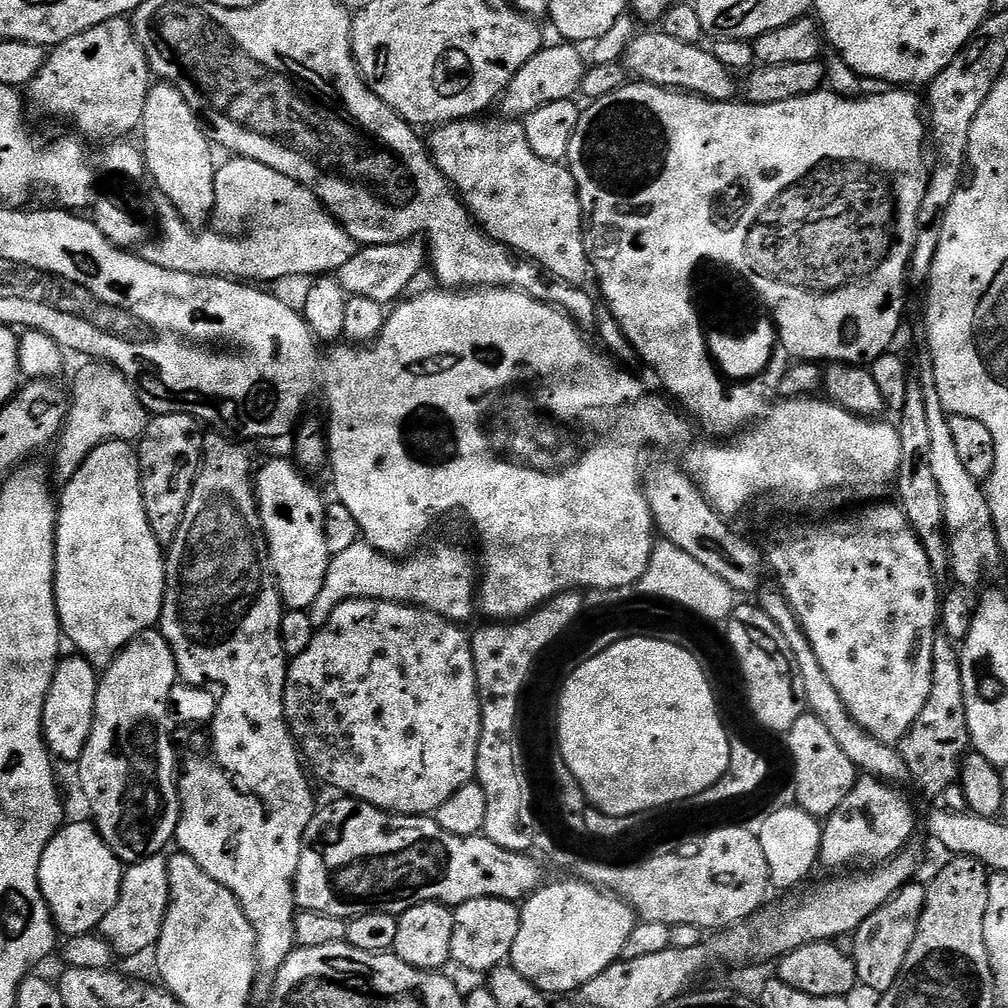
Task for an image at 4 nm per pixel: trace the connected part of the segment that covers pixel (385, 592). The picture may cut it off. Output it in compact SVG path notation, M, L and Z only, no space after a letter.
M358 542L350 546L350 550L342 550L342 554L329 559L326 582L322 582L318 598L314 598L312 607L307 609L308 617L312 619L313 624L319 626L325 624L338 605L347 600L392 600L396 604L414 604L418 608L428 608L431 612L446 617L447 620L465 622L464 620L471 618L472 608L474 612L478 604L477 561L475 564L471 554L460 544L436 544L433 548L426 548L407 558L387 556L366 542Z

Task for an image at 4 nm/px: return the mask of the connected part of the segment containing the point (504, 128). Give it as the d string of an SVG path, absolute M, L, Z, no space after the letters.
M469 118L442 124L435 129L430 139L432 161L460 194L469 214L483 228L486 235L504 244L511 251L536 261L541 268L550 270L560 280L581 286L590 280L588 247L584 244L586 235L586 208L576 193L576 183L571 171L563 163L538 158L526 142L523 123L483 124L483 119Z

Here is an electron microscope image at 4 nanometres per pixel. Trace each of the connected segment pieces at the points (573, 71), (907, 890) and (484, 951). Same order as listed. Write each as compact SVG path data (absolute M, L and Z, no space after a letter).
M556 42L556 45L545 46L540 49L518 74L508 83L508 88L499 101L498 108L505 112L508 118L523 118L529 116L538 106L546 102L573 99L580 92L580 83L584 77L586 65L576 45L571 42Z
M923 883L908 884L897 890L882 906L878 906L878 910L874 910L874 914L870 914L870 918L866 918L866 922L862 922L862 926L856 929L856 949L851 949L850 955L856 962L856 977L859 983L881 993L896 987L910 954L910 946L914 946L927 894L928 889Z
M474 898L455 905L454 934L450 942L452 960L468 972L491 973L511 957L514 938L520 929L520 908L511 900L502 898Z

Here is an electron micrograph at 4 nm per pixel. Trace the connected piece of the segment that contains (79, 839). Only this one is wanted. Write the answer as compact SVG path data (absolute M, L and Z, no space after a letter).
M65 823L46 846L38 870L44 901L52 911L57 929L63 935L65 932L68 938L99 929L102 918L106 918L106 914L114 910L114 902L118 902L124 877L125 865L114 854L114 850L106 846L95 823L87 823Z

